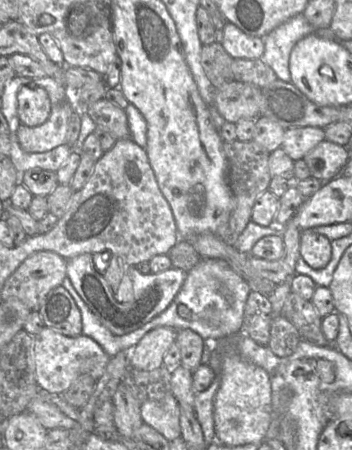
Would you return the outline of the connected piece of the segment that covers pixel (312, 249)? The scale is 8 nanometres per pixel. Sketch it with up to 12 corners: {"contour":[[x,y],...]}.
{"contour":[[313,229],[301,231],[301,258],[314,269],[331,259],[331,241]]}

